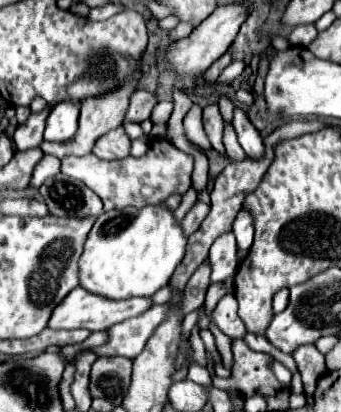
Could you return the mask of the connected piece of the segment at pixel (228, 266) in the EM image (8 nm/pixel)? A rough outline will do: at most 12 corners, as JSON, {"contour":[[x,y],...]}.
{"contour":[[233,232],[221,234],[209,252],[211,282],[237,272]]}

